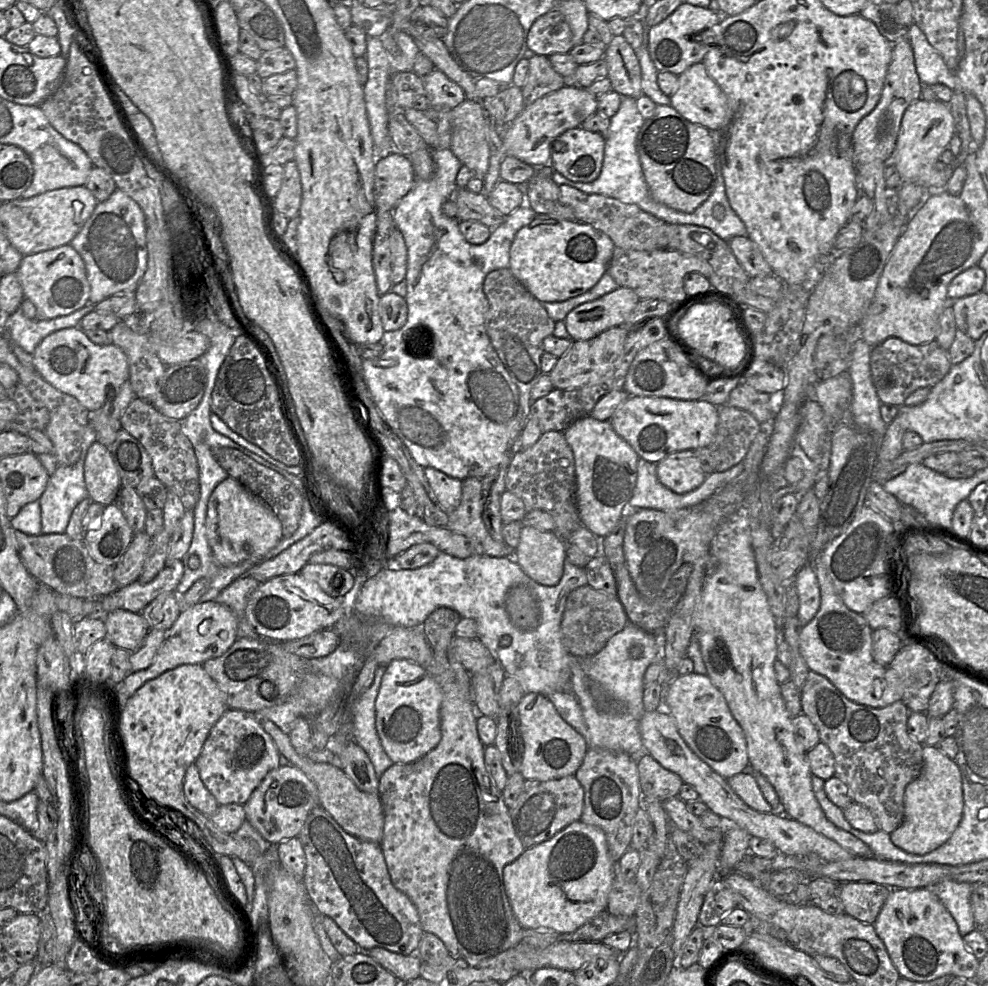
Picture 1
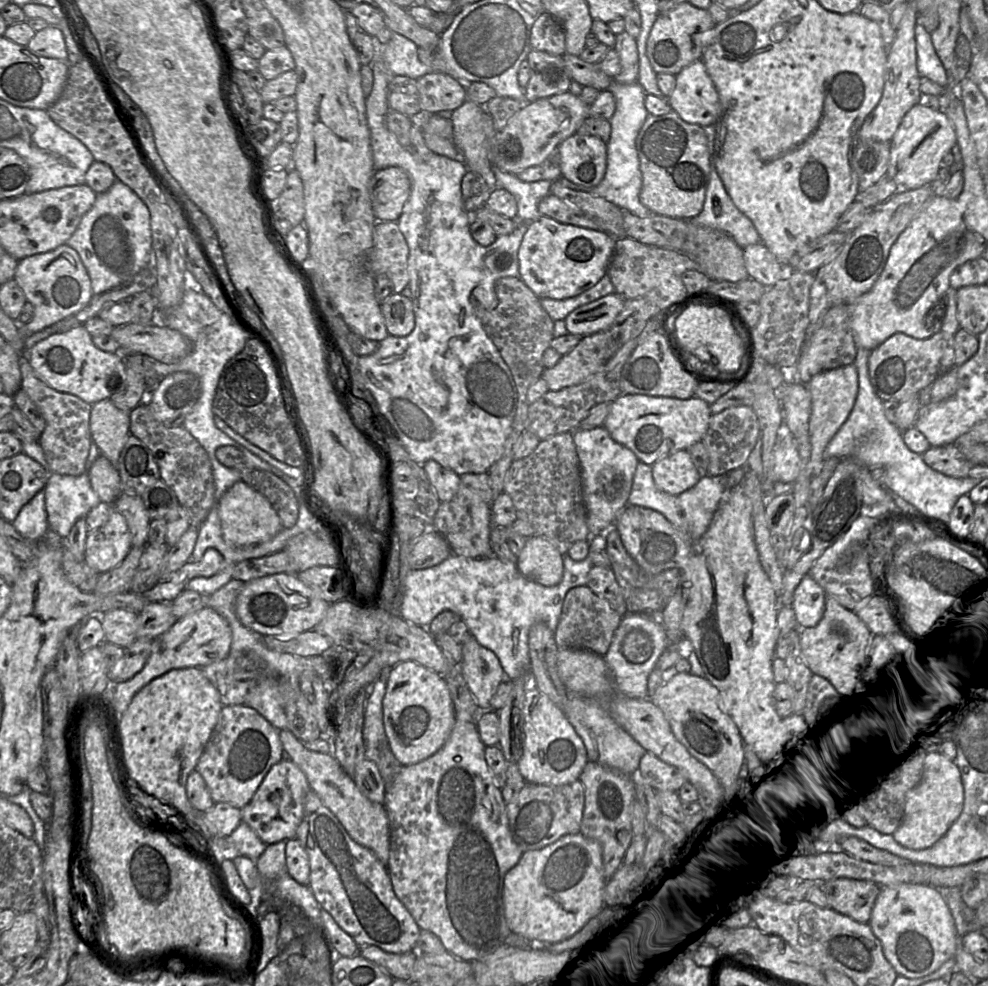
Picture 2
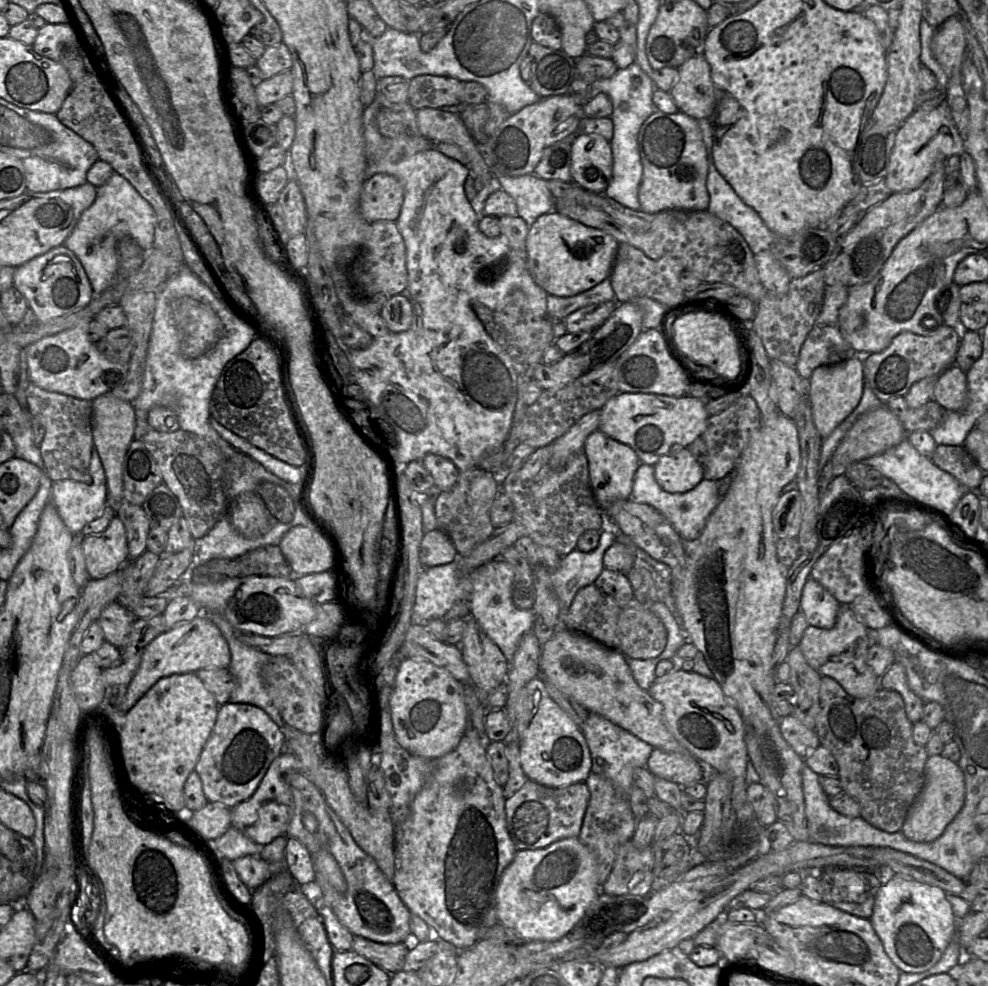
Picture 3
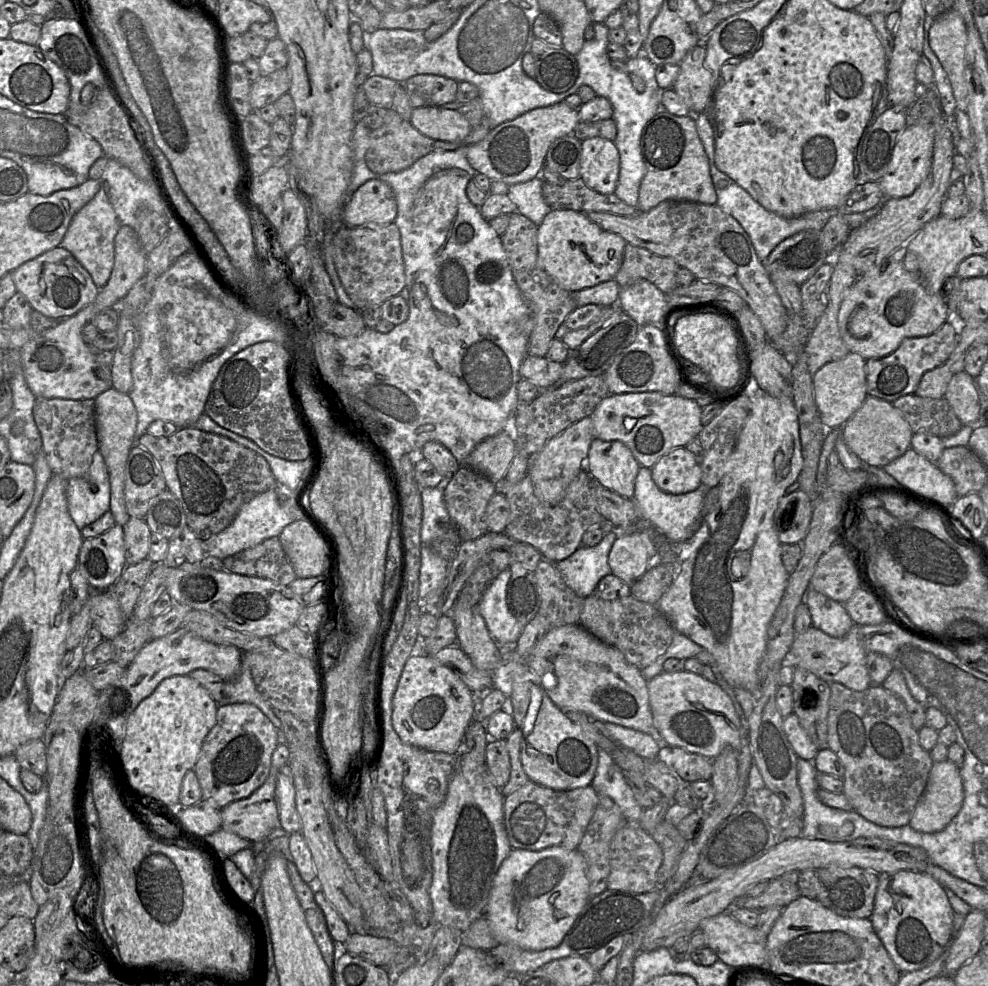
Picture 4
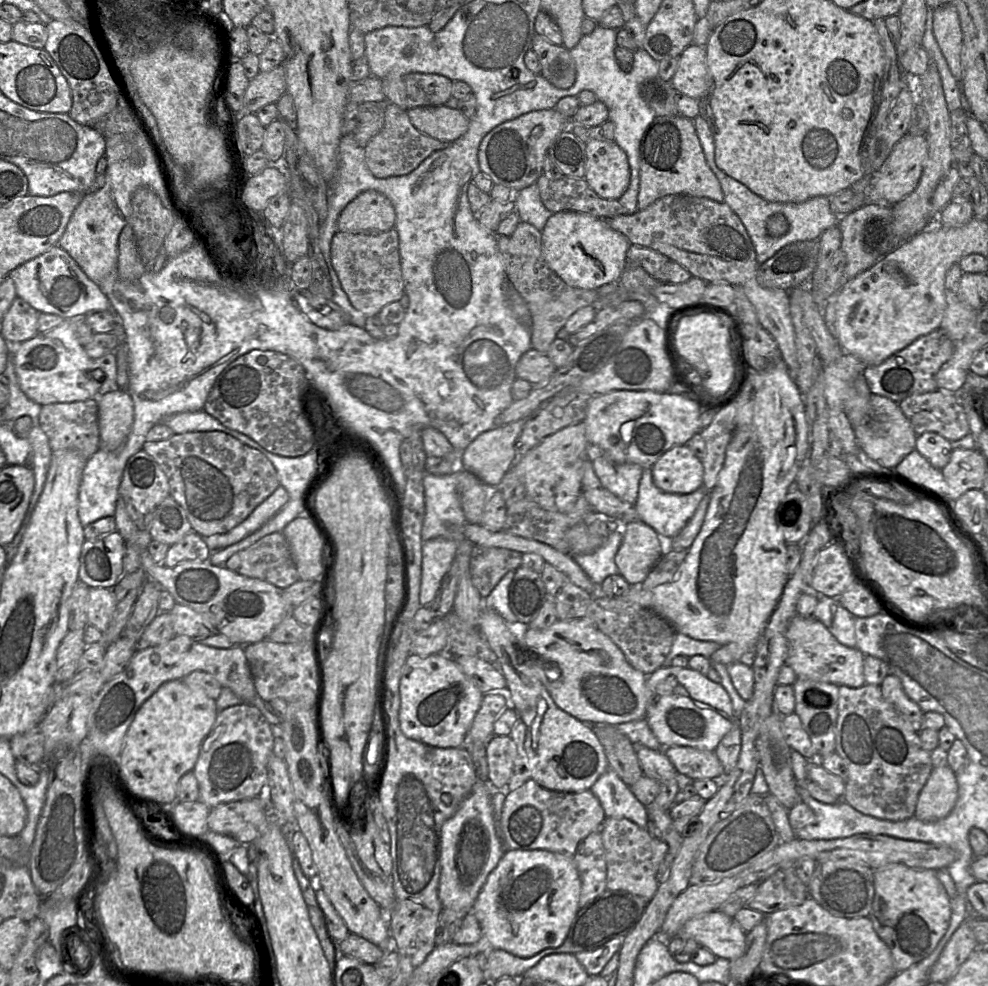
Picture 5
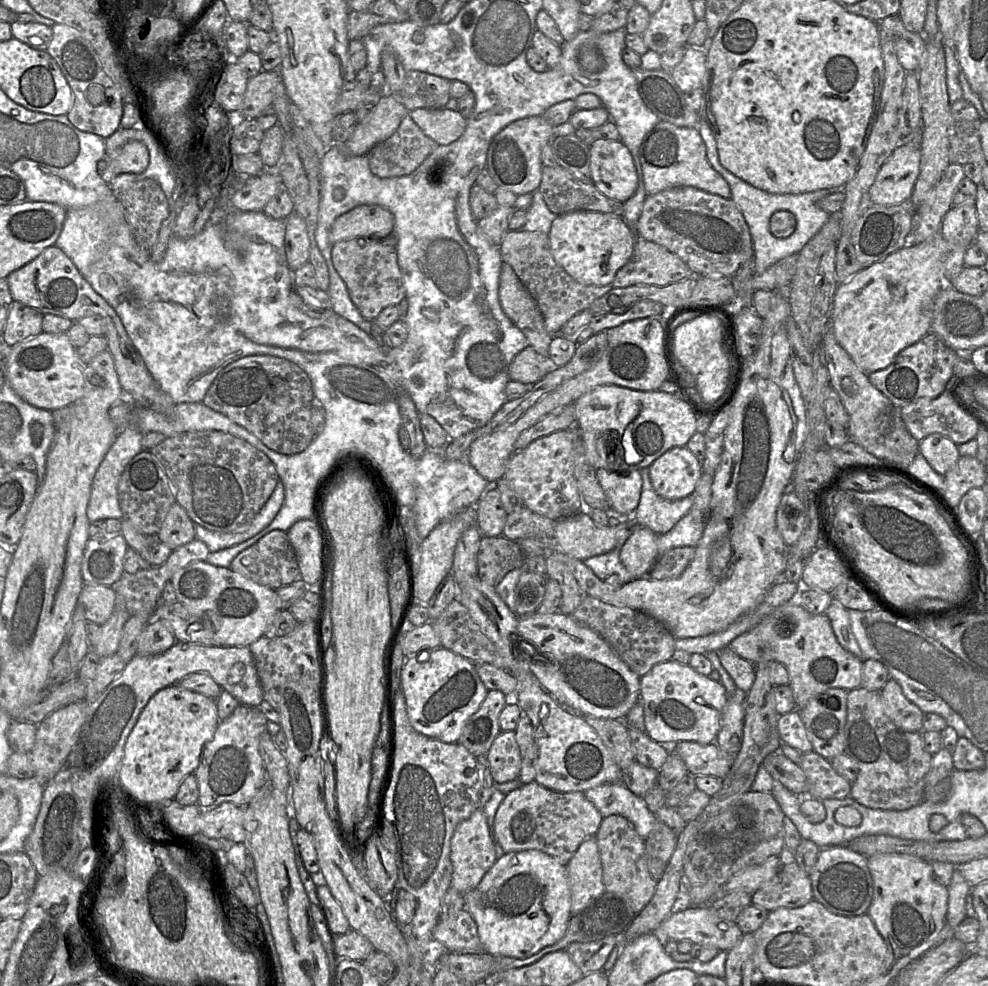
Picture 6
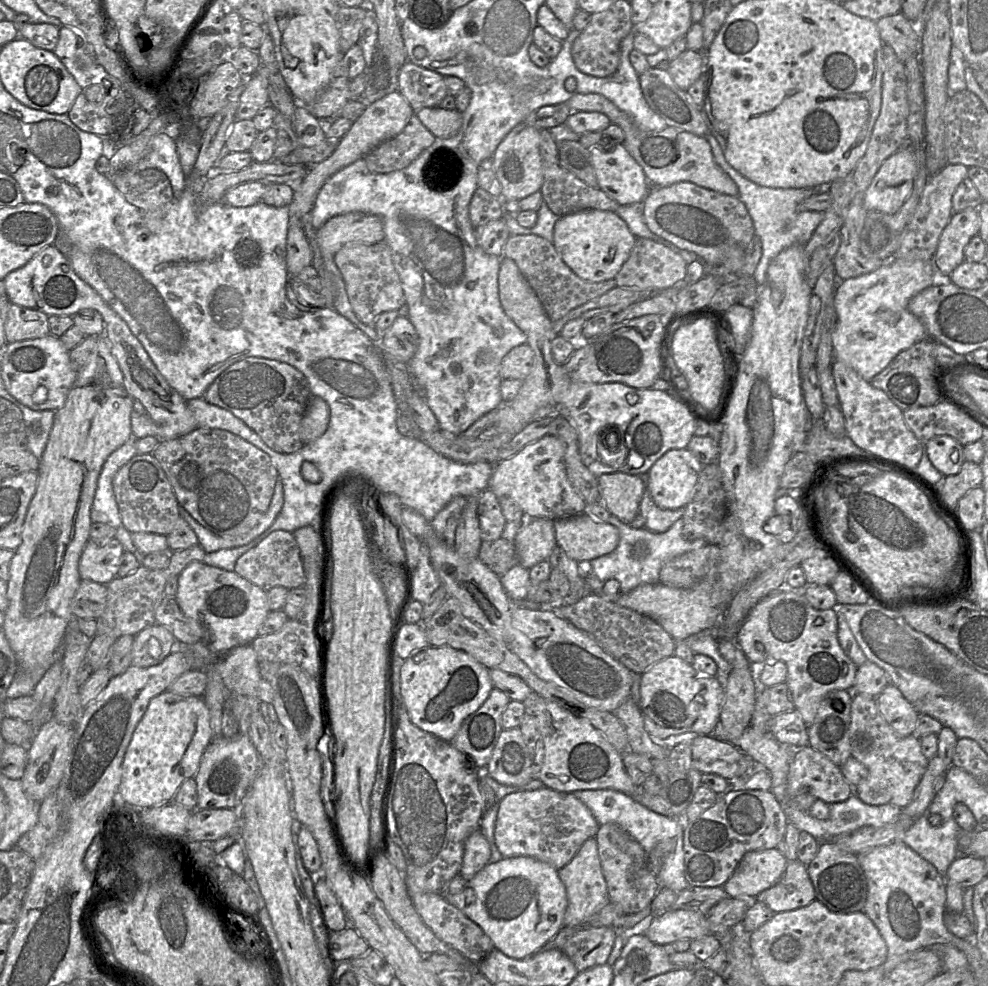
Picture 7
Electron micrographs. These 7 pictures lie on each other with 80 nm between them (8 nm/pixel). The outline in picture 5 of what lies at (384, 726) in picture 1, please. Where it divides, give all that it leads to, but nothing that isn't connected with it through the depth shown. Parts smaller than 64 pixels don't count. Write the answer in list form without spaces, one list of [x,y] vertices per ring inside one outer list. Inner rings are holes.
[[[449,652],[428,656],[410,654],[402,669],[399,691],[399,722],[404,735],[439,748],[457,748],[464,744],[484,696]]]

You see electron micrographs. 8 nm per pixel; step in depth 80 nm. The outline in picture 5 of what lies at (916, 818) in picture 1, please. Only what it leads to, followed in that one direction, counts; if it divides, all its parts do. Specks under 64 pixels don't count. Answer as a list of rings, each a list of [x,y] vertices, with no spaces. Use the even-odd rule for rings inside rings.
[[[948,765],[933,768],[919,794],[914,817],[927,823],[943,819],[952,811],[957,798],[956,773]]]

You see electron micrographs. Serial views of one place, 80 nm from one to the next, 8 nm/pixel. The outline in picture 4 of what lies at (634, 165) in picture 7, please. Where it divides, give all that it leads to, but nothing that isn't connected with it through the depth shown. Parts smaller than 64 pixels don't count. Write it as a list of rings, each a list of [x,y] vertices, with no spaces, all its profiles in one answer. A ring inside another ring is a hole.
[[[602,137],[582,141],[580,178],[592,190],[614,194],[620,170],[620,155],[614,142]]]

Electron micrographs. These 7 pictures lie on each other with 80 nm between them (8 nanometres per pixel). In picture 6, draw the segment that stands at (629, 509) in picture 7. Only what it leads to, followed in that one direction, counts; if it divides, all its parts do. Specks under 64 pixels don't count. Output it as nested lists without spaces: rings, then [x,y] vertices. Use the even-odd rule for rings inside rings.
[[[603,468],[596,470],[596,476],[609,502],[609,511],[631,518],[641,496],[643,480],[641,471],[611,471]]]

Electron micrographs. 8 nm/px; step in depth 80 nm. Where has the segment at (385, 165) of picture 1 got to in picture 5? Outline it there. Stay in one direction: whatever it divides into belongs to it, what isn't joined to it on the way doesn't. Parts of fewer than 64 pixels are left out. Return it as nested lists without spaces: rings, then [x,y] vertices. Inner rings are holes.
[[[367,190],[360,193],[342,210],[337,230],[360,232],[387,231],[395,228],[396,213],[392,202],[382,193]]]

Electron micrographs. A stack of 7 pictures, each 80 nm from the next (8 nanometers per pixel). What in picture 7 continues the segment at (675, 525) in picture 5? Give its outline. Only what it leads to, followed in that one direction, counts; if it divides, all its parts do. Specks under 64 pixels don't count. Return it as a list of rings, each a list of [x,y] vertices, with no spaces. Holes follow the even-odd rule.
[[[647,474],[641,475],[644,480],[644,493],[640,502],[639,514],[644,518],[644,527],[652,532],[665,532],[677,520],[682,518],[684,507],[663,509],[658,507],[651,498],[647,487]]]

